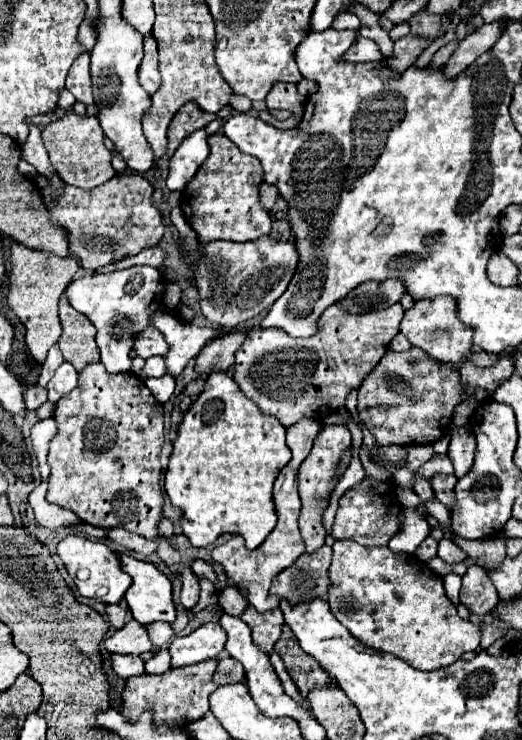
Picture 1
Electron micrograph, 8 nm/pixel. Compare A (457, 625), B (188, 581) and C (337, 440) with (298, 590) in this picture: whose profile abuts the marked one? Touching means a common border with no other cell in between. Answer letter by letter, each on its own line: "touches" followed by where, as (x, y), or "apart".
A: touches (328, 572)
B: apart
C: touches (315, 550)

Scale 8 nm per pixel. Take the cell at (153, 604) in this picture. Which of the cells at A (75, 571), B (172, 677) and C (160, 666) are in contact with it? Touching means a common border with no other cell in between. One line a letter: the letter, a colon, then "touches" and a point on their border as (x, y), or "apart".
A: touches (125, 573)
B: apart
C: apart

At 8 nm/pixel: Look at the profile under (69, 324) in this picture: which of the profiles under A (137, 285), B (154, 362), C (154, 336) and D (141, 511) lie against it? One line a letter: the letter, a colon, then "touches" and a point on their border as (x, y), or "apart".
A: touches (89, 321)
B: apart
C: apart
D: touches (89, 363)

